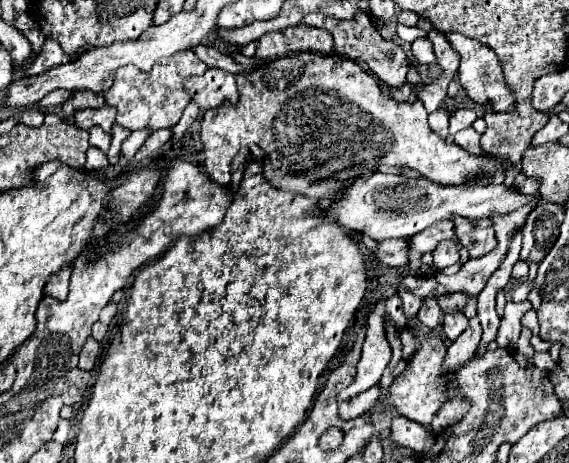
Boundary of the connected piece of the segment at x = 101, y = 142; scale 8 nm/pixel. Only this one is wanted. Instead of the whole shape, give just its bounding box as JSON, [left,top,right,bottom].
[90,128,110,154]

